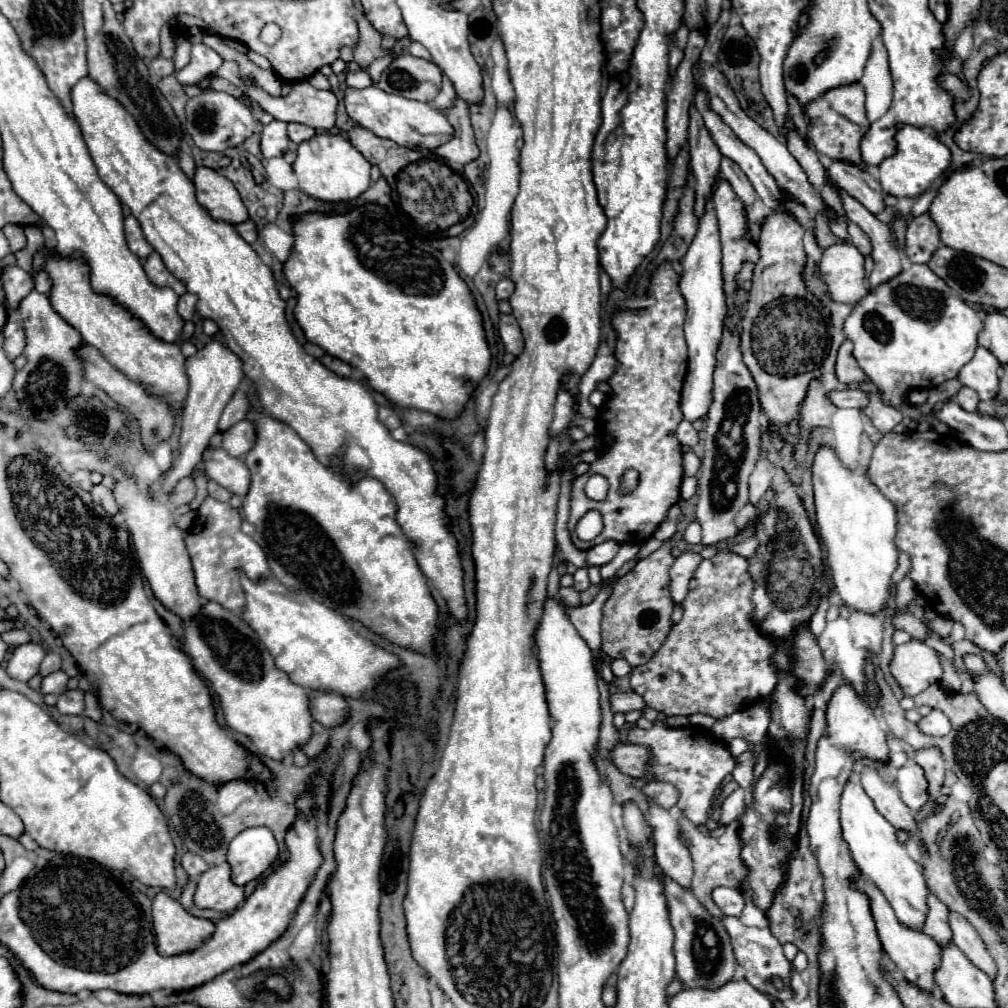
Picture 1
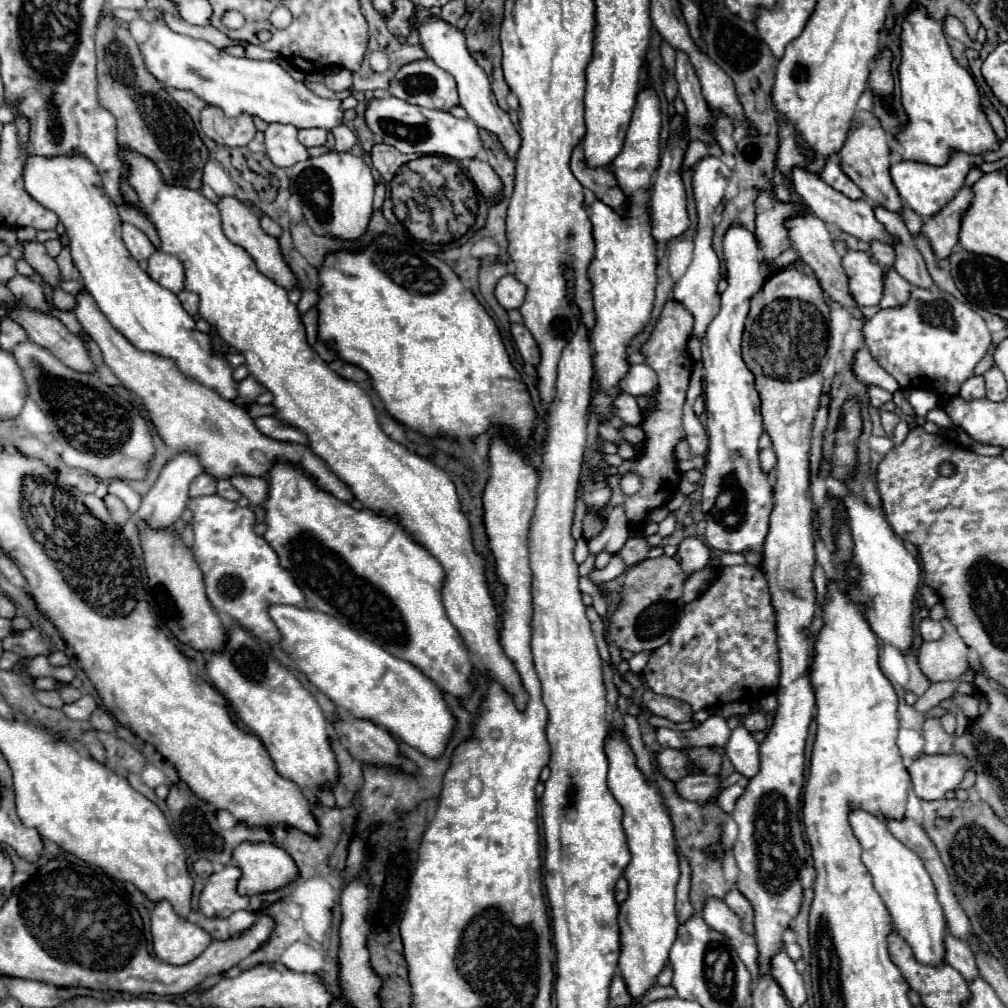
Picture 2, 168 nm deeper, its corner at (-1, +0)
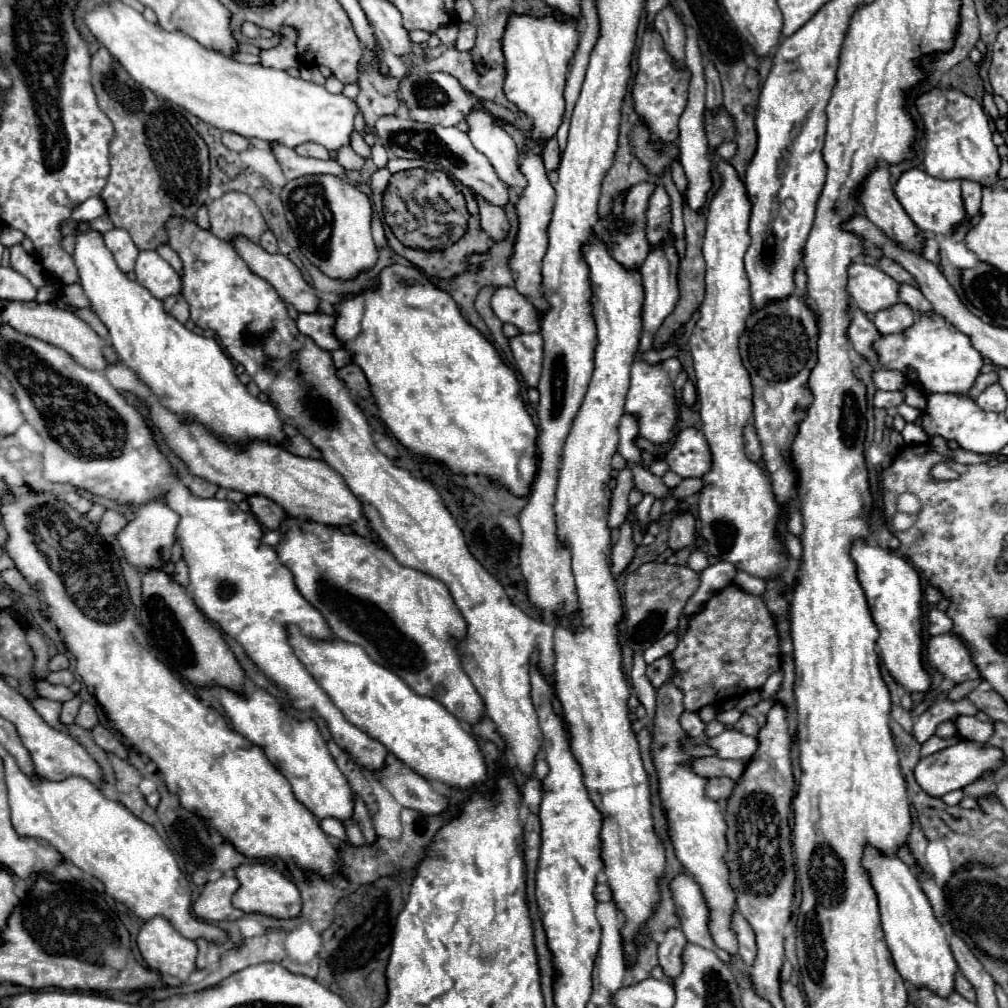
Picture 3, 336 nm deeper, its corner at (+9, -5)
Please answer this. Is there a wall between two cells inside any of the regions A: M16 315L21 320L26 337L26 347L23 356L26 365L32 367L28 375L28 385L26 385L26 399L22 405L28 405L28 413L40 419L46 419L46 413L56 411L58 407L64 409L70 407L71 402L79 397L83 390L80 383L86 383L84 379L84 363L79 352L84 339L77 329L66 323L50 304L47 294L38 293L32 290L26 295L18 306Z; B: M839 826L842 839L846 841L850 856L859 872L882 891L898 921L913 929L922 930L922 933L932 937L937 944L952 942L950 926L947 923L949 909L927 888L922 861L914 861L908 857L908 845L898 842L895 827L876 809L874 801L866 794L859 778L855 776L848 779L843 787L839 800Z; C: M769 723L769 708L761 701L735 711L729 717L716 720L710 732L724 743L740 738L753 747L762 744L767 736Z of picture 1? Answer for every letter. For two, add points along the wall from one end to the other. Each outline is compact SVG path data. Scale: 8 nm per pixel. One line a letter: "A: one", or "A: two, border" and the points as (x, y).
A: one
B: two, border (928, 889), (926, 893), (927, 910), (921, 926), (922, 929)
C: one

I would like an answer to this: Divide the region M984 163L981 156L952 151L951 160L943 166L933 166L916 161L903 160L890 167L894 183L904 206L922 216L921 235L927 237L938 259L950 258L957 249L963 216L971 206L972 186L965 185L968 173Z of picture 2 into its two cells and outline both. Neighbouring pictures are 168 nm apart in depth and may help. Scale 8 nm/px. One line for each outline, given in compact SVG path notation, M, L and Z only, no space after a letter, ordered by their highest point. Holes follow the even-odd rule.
M952 151L951 160L943 166L903 160L890 167L890 174L904 206L909 207L924 219L939 213L964 187L968 173L983 163L984 159L981 156Z
M964 185L939 213L923 219L921 235L929 239L938 259L949 259L957 249L963 216L973 196L972 186Z

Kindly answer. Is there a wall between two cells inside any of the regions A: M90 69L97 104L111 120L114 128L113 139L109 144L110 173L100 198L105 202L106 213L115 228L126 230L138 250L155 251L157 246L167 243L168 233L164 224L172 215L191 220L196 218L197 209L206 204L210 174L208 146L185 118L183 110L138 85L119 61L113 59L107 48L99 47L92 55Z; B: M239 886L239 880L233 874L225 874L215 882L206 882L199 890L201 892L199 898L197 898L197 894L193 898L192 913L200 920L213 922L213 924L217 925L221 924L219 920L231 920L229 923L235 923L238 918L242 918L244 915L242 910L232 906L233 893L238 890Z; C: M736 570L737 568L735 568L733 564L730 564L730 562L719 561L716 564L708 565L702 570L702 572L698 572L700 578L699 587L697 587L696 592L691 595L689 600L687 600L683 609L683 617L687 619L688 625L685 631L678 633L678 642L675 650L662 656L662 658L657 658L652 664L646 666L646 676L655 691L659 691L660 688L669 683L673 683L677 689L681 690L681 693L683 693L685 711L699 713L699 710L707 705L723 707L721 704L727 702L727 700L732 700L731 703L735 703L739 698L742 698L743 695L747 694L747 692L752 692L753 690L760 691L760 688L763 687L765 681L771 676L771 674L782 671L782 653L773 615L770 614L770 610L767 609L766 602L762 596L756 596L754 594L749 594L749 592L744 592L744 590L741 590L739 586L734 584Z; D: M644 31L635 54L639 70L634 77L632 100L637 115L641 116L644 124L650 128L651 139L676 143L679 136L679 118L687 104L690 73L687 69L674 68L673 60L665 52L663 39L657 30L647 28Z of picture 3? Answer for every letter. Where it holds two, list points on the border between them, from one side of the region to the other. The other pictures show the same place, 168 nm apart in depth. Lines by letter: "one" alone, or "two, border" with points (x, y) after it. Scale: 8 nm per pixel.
A: one
B: one
C: two, border (733, 583), (726, 583), (698, 611), (684, 615)
D: one

